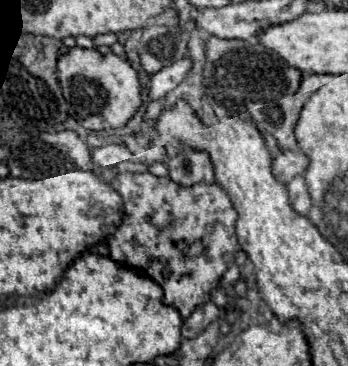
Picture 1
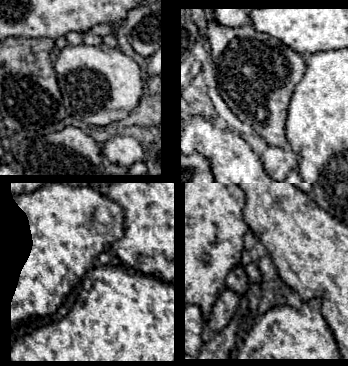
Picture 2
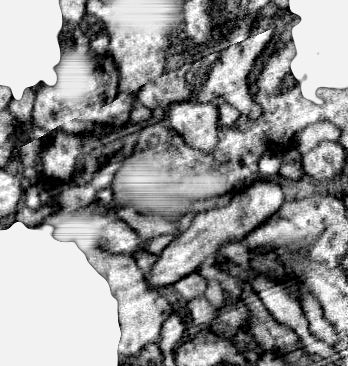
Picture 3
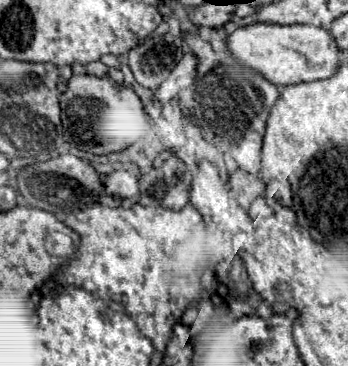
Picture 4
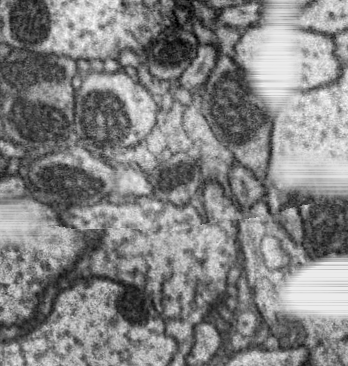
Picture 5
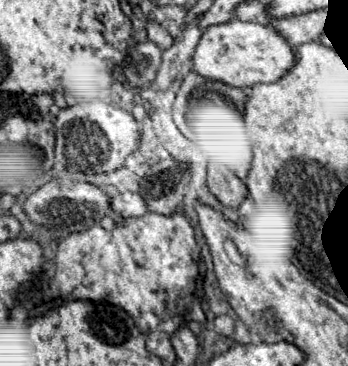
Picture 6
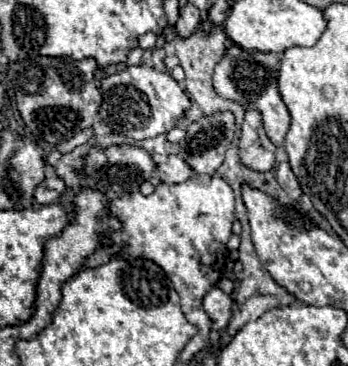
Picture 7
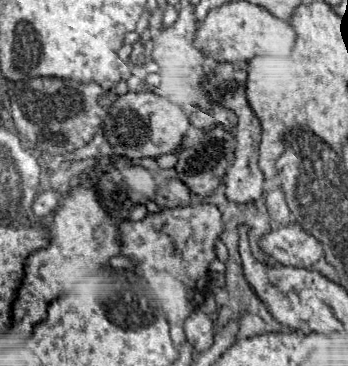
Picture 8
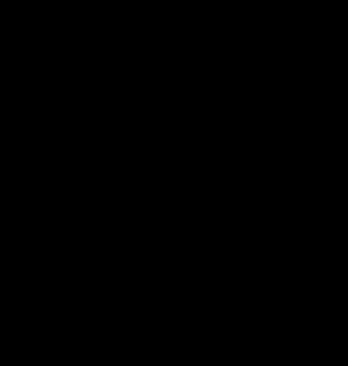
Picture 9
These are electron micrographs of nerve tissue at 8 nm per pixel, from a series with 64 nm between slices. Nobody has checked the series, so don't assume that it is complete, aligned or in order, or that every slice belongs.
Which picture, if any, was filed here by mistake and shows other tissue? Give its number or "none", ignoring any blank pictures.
3

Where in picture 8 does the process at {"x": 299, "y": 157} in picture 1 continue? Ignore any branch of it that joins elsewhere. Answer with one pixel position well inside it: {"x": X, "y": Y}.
{"x": 244, "y": 185}

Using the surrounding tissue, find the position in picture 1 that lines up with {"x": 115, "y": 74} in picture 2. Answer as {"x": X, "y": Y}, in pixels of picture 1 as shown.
{"x": 123, "y": 86}

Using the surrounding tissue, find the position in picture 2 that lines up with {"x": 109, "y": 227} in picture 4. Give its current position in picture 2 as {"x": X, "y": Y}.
{"x": 146, "y": 199}

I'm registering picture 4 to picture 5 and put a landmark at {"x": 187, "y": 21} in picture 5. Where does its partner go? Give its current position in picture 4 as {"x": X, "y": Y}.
{"x": 172, "y": 23}

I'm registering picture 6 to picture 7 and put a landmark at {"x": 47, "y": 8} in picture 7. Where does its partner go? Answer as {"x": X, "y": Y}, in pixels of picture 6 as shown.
{"x": 7, "y": 48}

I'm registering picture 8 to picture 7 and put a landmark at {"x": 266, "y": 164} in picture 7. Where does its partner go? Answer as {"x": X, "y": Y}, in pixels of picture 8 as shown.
{"x": 258, "y": 191}

